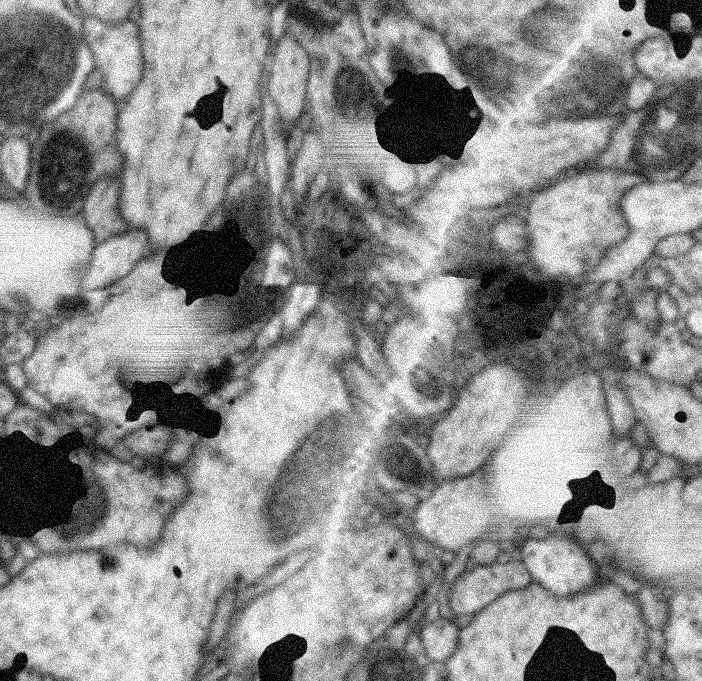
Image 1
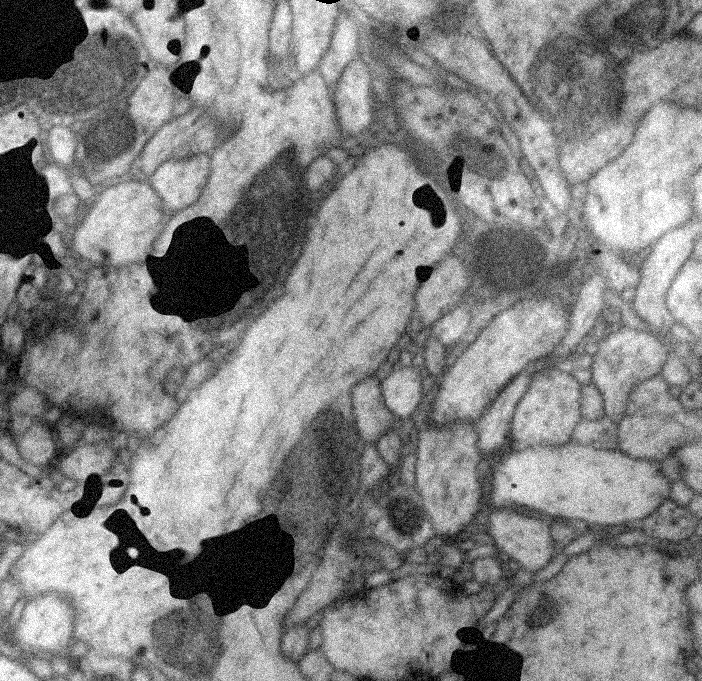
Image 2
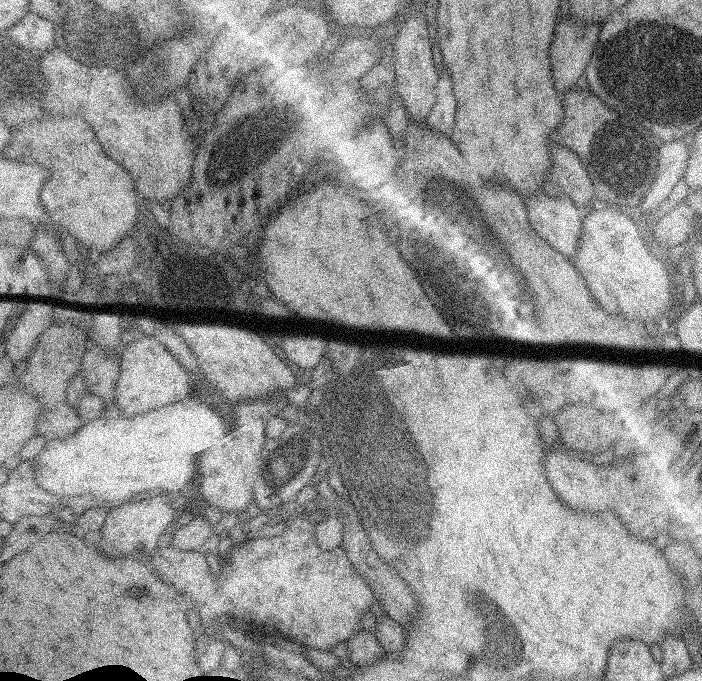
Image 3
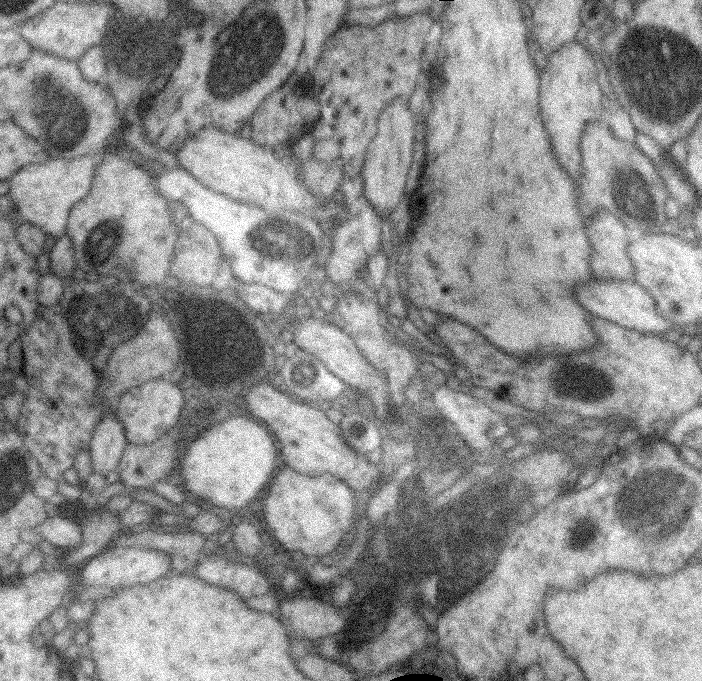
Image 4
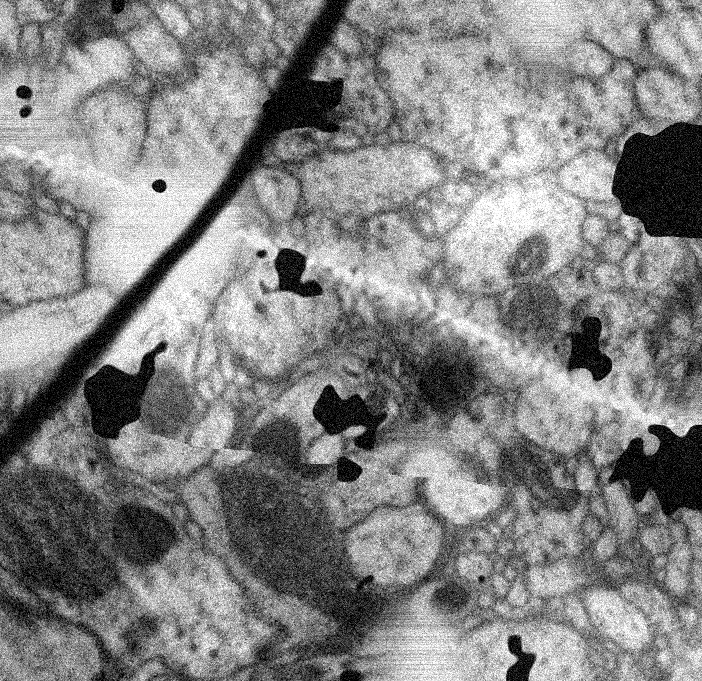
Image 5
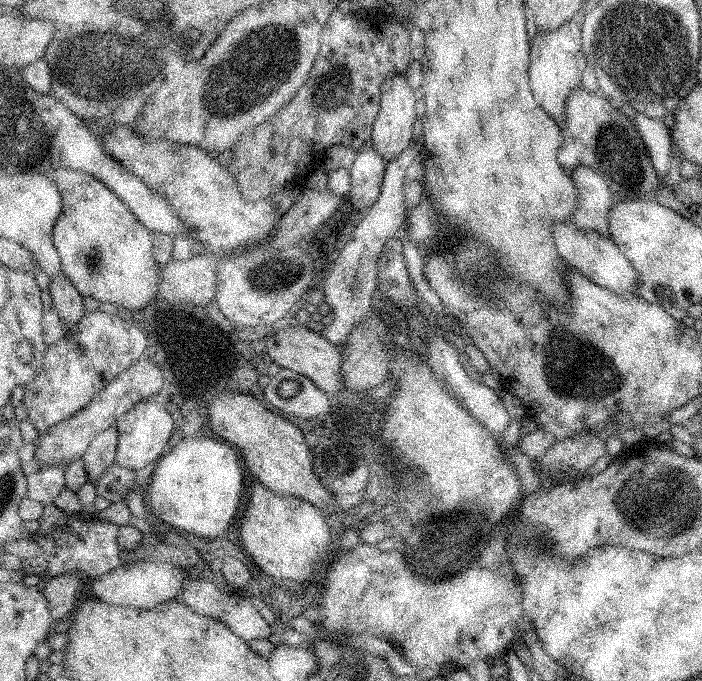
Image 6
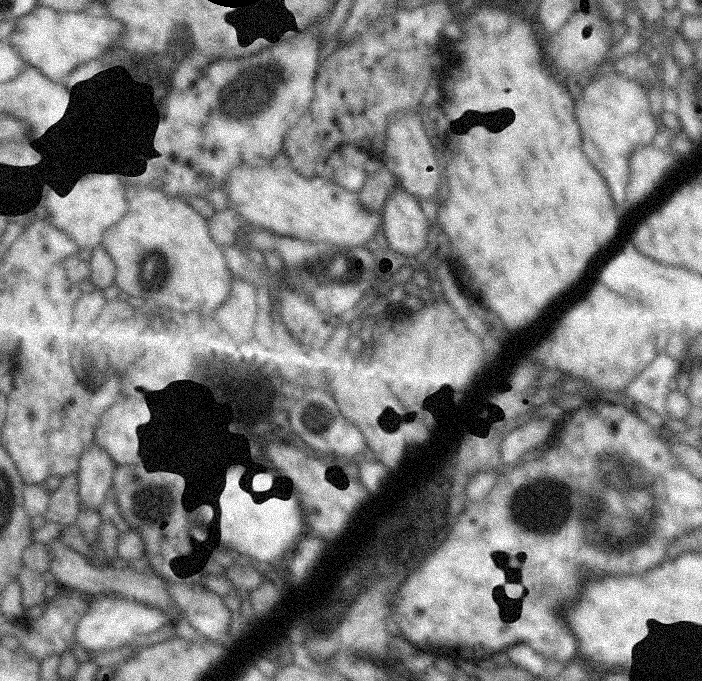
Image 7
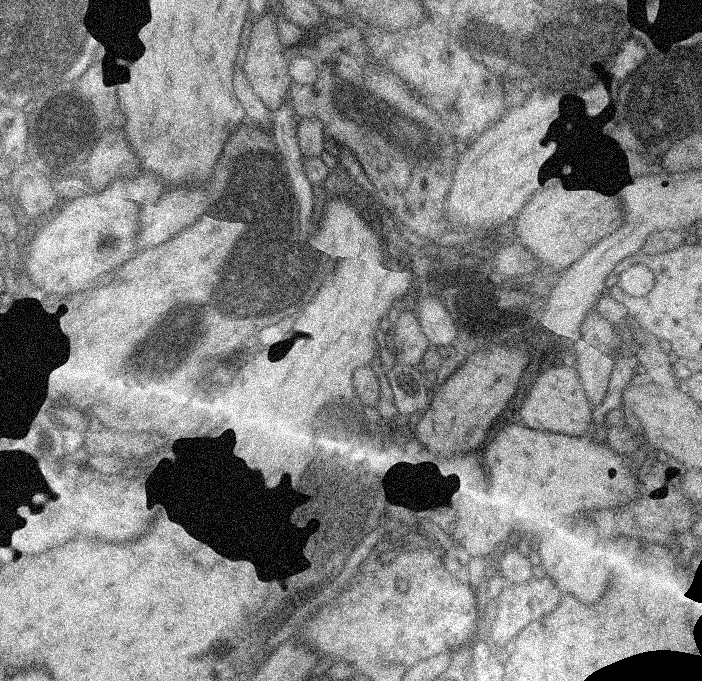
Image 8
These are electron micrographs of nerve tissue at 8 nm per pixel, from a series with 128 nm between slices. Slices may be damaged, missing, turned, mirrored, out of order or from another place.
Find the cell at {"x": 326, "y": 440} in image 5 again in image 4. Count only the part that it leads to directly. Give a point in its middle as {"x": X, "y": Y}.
{"x": 359, "y": 432}

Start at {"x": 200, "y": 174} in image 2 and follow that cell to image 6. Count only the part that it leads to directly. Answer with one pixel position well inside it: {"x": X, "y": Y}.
{"x": 595, "y": 256}

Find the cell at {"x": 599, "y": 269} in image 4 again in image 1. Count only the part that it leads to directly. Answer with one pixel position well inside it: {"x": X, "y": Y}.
{"x": 102, "y": 213}

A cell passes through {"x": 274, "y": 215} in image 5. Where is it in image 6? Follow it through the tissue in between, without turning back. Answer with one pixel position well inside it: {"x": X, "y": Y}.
{"x": 366, "y": 173}

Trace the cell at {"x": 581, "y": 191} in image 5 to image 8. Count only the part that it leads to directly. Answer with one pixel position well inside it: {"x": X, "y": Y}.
{"x": 665, "y": 201}

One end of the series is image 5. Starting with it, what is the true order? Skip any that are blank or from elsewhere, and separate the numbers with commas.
5, 7, 4, 6, 1, 8, 3, 2

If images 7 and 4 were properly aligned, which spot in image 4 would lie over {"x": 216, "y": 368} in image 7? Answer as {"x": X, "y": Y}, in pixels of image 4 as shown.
{"x": 211, "y": 342}

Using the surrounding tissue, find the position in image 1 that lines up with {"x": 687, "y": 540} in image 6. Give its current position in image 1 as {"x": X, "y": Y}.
{"x": 49, "y": 543}

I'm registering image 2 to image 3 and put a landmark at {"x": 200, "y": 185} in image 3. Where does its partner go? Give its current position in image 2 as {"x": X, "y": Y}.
{"x": 504, "y": 176}

